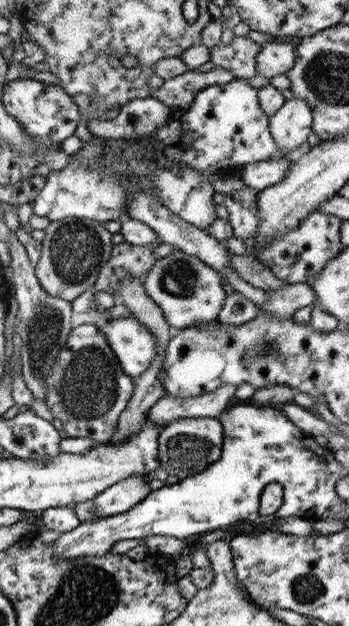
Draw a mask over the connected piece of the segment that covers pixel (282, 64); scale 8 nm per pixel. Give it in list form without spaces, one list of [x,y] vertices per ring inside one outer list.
[[[277,40],[266,43],[255,59],[257,76],[270,79],[288,73],[296,58],[293,41]]]

